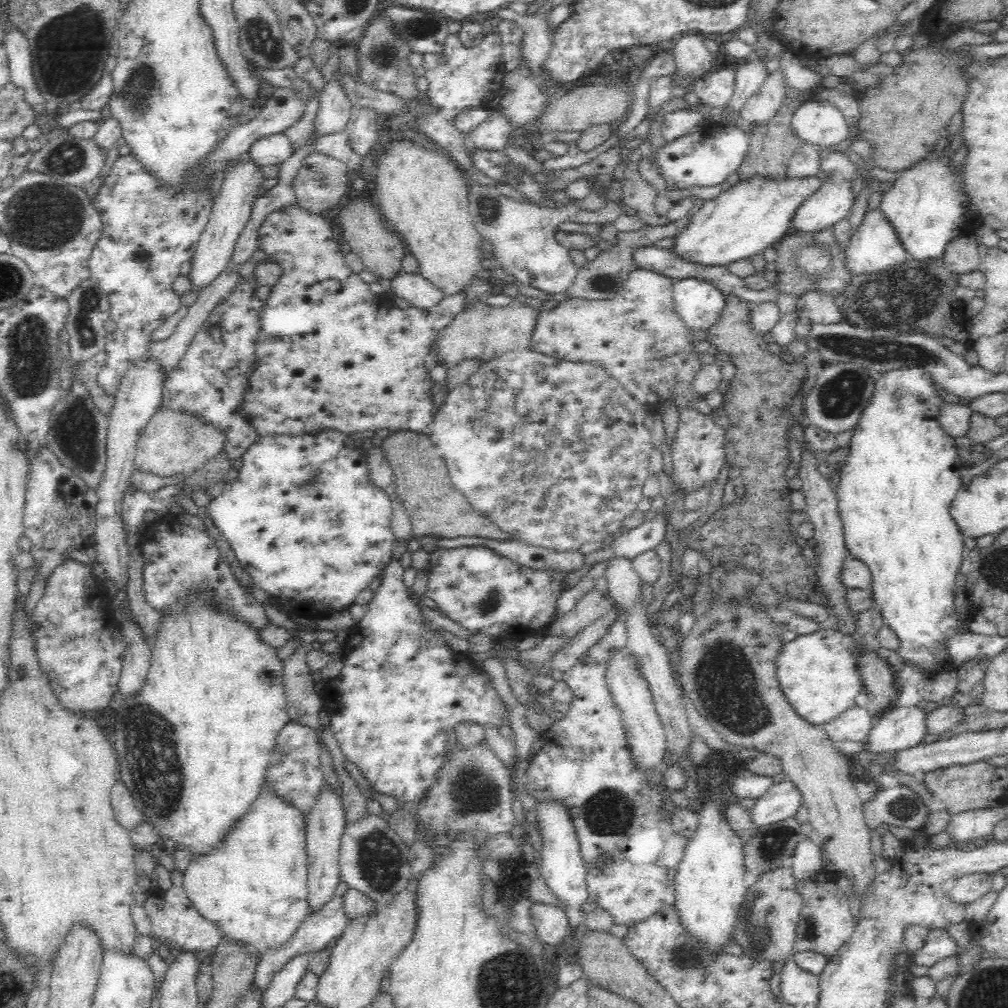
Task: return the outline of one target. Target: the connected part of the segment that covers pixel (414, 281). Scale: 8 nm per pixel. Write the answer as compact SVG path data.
M400 272L400 276L396 276L390 284L391 294L406 299L414 308L428 310L438 306L445 298L444 291L430 283L421 274Z

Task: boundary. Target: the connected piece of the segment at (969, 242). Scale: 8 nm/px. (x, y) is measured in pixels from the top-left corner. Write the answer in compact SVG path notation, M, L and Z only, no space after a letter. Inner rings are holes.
M974 236L954 238L942 256L944 266L958 274L975 271L981 263L979 246Z

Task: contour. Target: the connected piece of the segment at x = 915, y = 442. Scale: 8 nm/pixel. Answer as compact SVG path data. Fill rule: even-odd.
M920 365L891 368L874 373L874 388L868 397L866 406L862 409L858 422L852 428L853 434L850 438L850 444L848 444L848 456L846 456L844 465L841 466L840 484L835 493L850 557L858 558L870 567L874 582L874 589L872 589L874 605L884 613L886 625L890 625L902 640L902 648L896 651L904 659L912 659L914 663L918 663L918 667L924 668L925 676L938 672L937 664L948 657L947 648L944 645L945 638L955 634L953 628L960 622L958 612L954 606L954 580L958 576L962 550L964 550L963 531L960 531L951 514L952 502L963 484L961 469L964 464L956 440L941 427L940 412L949 403L940 396L940 392L946 392L946 389L932 377L932 373L928 369L920 367Z

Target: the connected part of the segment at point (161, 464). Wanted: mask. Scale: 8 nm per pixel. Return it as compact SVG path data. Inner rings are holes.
M162 404L140 432L134 468L161 476L174 476L174 474L190 476L192 472L204 467L206 462L221 454L227 439L228 435L224 429L206 421L204 417Z

